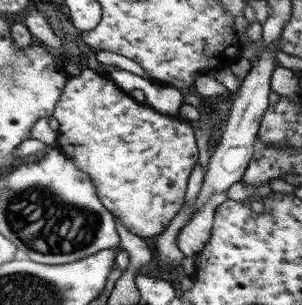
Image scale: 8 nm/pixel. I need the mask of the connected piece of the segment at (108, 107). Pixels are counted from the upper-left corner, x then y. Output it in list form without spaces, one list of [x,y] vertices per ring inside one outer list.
[[[90,68],[82,70],[79,76],[68,76],[65,90],[60,98],[58,98],[58,103],[56,103],[52,116],[55,117],[59,123],[57,129],[57,147],[62,150],[68,158],[72,158],[74,164],[76,164],[82,172],[86,172],[86,174],[92,178],[92,184],[94,184],[94,188],[96,188],[96,194],[98,194],[98,198],[100,198],[104,207],[112,212],[112,215],[118,218],[120,223],[134,235],[146,238],[161,234],[185,205],[188,180],[190,179],[192,170],[194,170],[199,161],[198,145],[196,143],[194,130],[189,121],[181,118],[179,115],[162,114],[146,103],[137,102],[130,95],[122,92],[115,85],[114,81]]]

